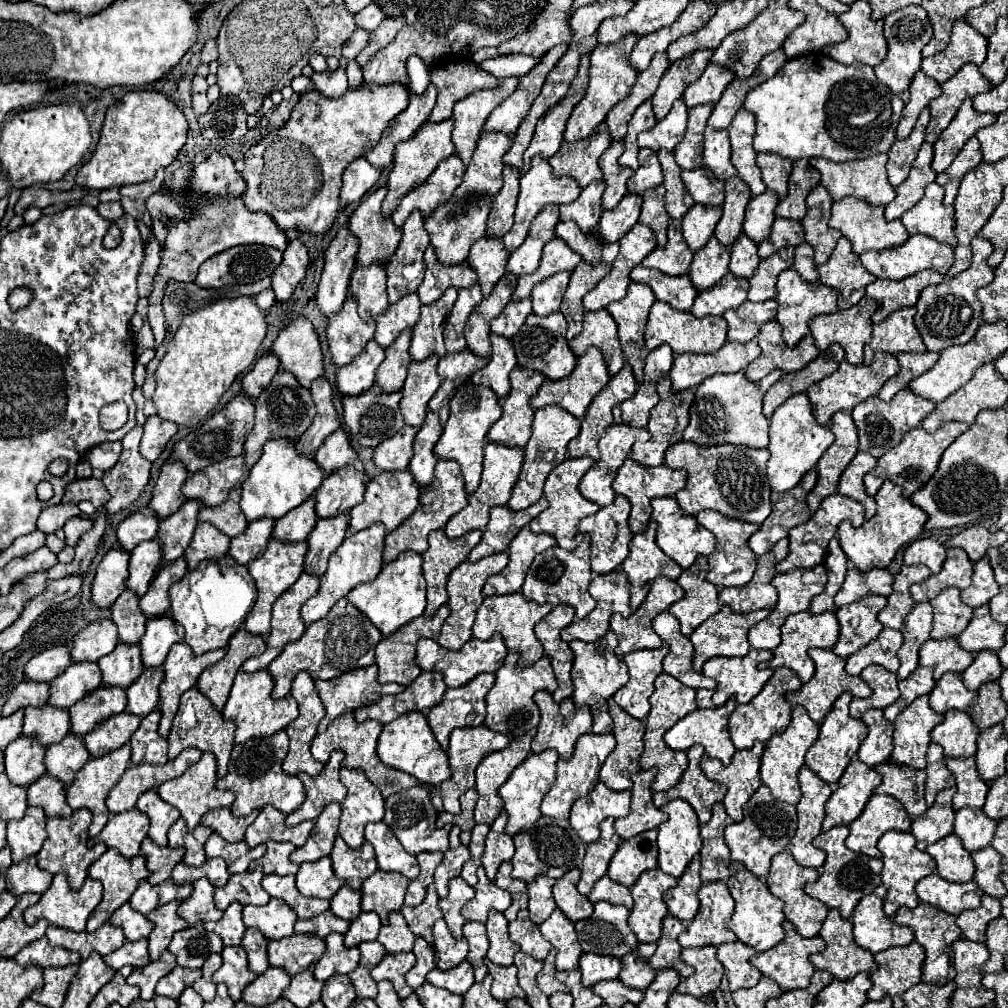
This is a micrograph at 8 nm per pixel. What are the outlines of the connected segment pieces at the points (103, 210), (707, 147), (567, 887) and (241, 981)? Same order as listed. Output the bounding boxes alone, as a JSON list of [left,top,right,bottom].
[[96,202,124,220],[704,128,736,180],[554,868,594,922],[214,946,256,1002]]

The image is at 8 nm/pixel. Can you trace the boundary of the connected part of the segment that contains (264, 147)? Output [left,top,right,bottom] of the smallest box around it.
[242,84,408,234]

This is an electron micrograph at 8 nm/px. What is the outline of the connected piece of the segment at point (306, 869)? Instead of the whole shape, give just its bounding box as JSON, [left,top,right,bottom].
[296,856,344,900]

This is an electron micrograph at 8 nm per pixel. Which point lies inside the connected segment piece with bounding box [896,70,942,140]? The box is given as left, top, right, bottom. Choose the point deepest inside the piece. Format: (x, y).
(922, 90)

